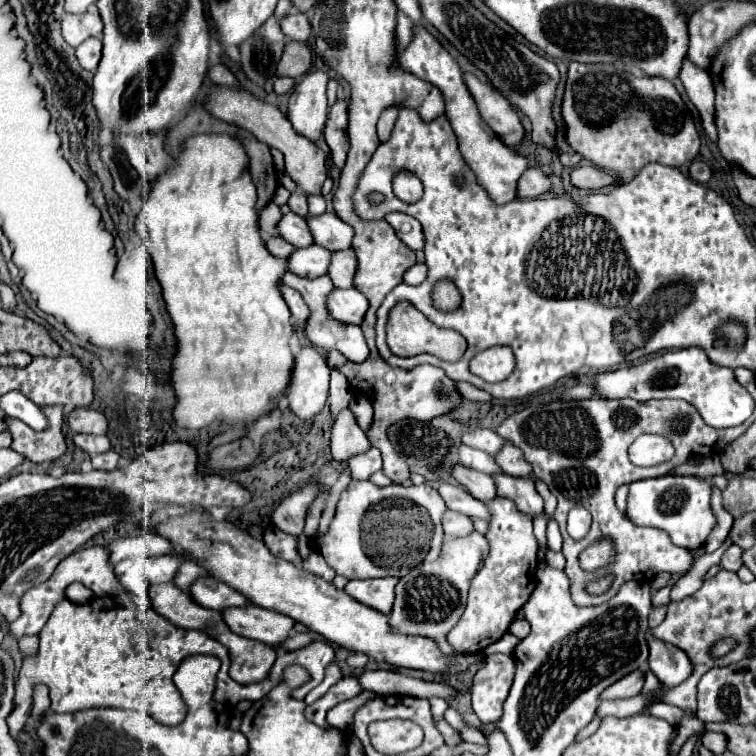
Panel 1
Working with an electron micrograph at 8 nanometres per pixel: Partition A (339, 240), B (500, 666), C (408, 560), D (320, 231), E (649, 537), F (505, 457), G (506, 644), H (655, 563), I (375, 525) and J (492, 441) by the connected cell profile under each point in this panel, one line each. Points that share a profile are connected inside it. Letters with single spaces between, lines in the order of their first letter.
A D
B
C I
E H
F
G
J

